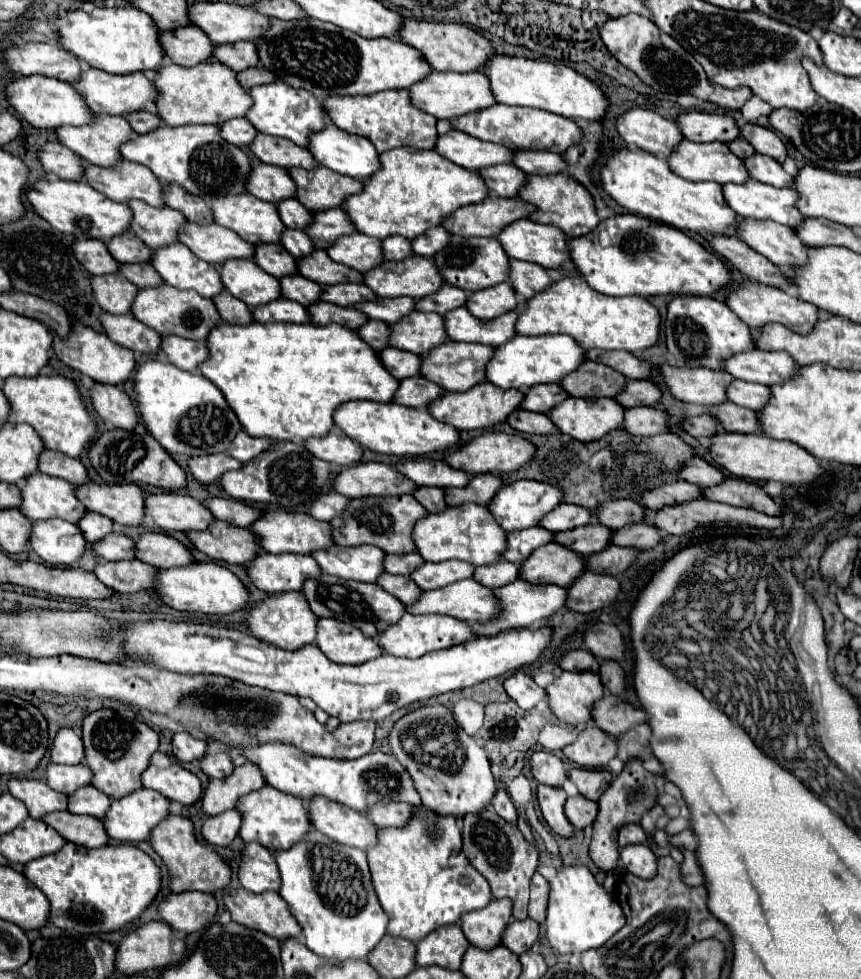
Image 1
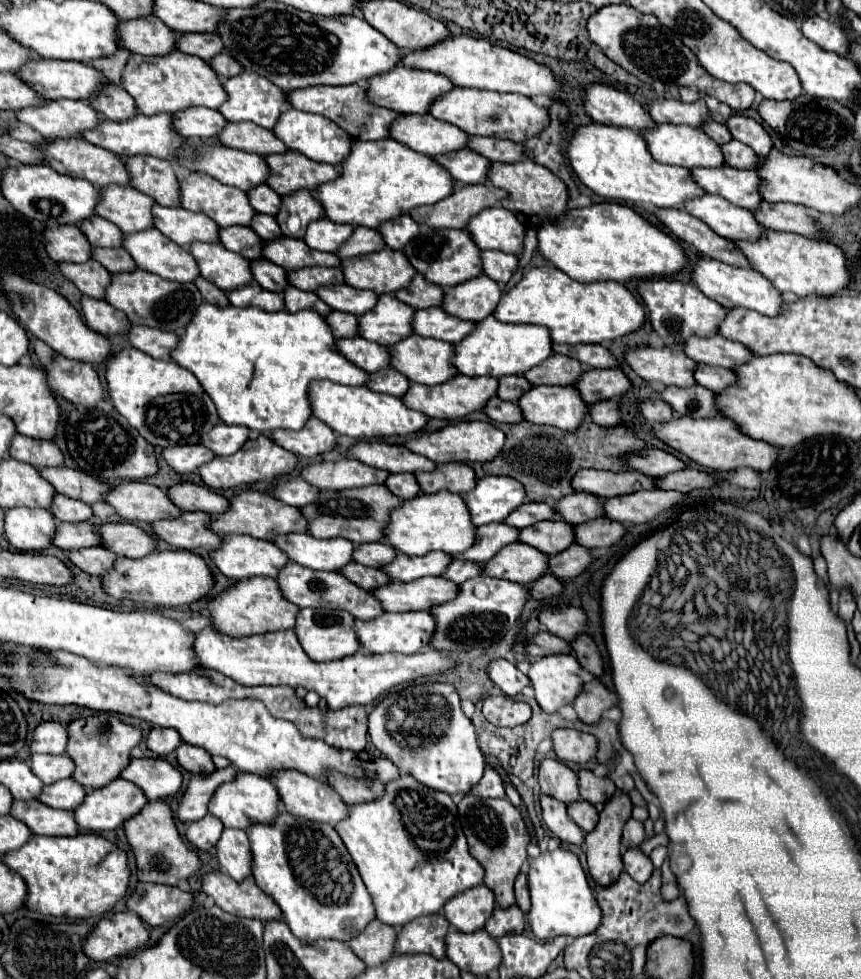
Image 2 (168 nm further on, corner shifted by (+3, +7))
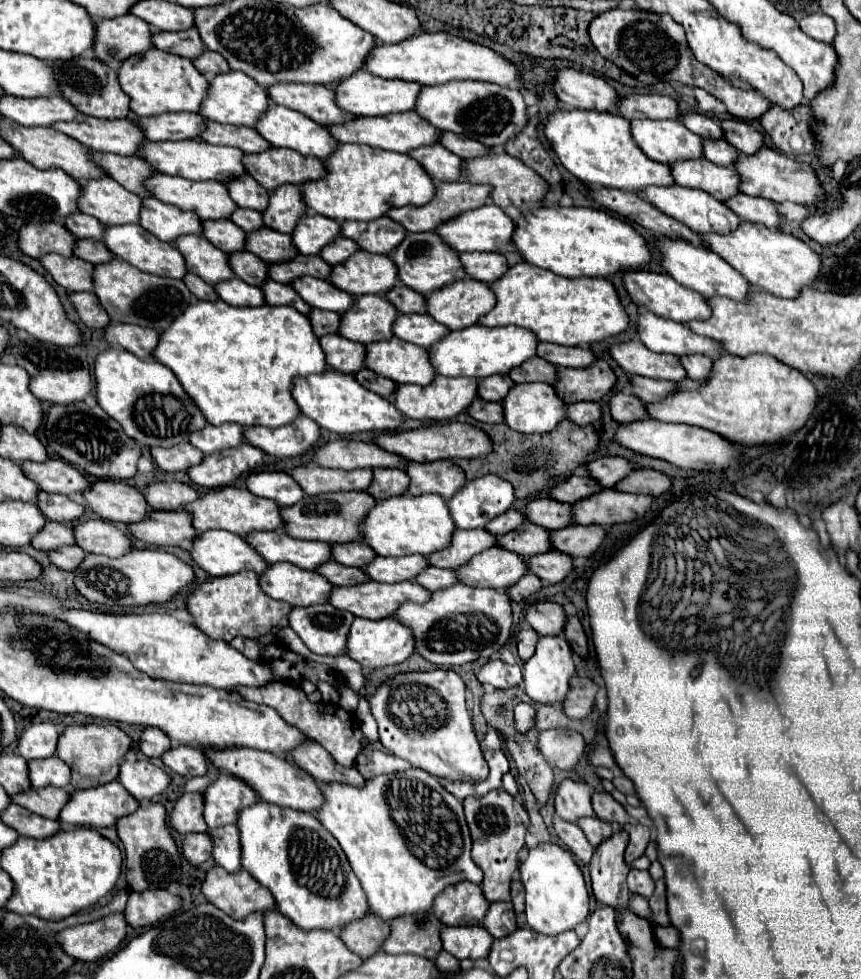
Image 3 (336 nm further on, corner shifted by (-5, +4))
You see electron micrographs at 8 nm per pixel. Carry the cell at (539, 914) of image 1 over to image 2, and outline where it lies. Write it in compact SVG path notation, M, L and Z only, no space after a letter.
M520 874L516 878L514 888L516 888L516 904L520 906L520 910L524 914L528 914L528 906L532 906L530 904L530 898L528 898L528 876L526 874Z

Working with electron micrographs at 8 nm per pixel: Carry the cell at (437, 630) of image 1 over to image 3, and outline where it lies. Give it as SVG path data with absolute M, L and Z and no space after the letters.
M392 617L372 621L372 619L354 619L350 633L348 633L348 643L346 643L346 655L362 665L362 669L372 671L378 667L386 665L396 665L406 661L414 653L414 635L408 627L400 625Z

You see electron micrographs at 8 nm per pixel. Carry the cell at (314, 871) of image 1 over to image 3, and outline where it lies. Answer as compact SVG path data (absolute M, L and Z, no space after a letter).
M258 801L242 809L242 813L238 813L236 827L240 833L242 867L272 893L276 901L276 909L300 929L304 931L328 929L328 931L338 933L348 921L360 919L368 913L366 895L348 859L344 859L344 851L340 849L338 841L322 827L322 823L316 821L312 813L294 811L294 809L278 807L266 801Z

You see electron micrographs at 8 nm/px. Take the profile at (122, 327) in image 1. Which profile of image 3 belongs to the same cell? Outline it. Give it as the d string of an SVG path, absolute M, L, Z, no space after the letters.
M68 293L68 297L86 327L104 329L110 323L108 313L104 311L104 307L100 305L100 301L94 293Z

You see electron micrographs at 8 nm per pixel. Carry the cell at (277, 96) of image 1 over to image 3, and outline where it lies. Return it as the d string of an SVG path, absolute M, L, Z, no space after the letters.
M228 71L228 73L216 75L208 83L208 93L206 93L204 101L202 101L200 115L204 115L210 121L216 121L216 123L254 127L258 117L266 111L268 103L270 103L270 99L268 99L268 93L266 93L264 87L260 87L256 81L252 81L246 73Z

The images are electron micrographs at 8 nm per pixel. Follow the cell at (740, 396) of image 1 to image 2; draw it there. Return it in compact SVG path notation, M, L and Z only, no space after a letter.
M698 364L696 368L696 382L712 392L720 392L726 390L728 386L732 386L732 382L736 382L736 374L728 368L720 368L720 366L706 366L706 364Z

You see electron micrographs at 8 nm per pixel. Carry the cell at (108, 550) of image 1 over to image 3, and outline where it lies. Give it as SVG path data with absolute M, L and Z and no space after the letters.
M46 521L44 529L40 529L40 533L36 533L36 539L32 539L32 547L42 551L58 549L62 545L74 545L74 531L72 527L54 521Z

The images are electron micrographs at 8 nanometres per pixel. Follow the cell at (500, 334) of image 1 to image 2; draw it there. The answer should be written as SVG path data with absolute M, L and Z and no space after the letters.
M434 306L432 310L416 310L414 316L416 334L446 340L452 344L464 340L472 332L474 324L476 322L464 322L462 318L448 316L448 312L444 312L440 306L438 308Z

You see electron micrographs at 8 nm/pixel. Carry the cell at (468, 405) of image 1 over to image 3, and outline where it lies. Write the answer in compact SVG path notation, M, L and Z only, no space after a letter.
M436 375L430 385L396 385L394 389L394 407L410 419L452 419L458 413L464 413L468 405L478 397L478 381L468 377L440 377Z

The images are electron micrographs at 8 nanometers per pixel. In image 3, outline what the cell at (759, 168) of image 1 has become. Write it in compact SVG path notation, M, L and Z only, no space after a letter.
M704 139L704 157L716 165L730 167L736 161L738 151L724 139Z

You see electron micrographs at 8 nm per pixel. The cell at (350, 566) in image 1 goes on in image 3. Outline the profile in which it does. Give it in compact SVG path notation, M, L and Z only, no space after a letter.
M284 531L246 533L244 541L264 557L264 561L286 561L300 569L316 569L320 563L330 561L330 545L322 541L292 539Z

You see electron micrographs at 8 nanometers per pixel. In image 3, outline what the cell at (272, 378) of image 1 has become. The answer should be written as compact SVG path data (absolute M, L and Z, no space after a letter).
M220 299L188 305L188 309L184 309L184 313L180 313L180 317L176 317L176 321L172 321L172 325L164 329L164 333L160 333L158 345L154 347L152 355L158 363L172 369L172 373L180 379L184 391L192 397L196 407L204 413L204 419L212 425L288 425L296 419L296 415L300 415L298 405L290 393L294 377L324 373L328 369L324 351L320 349L318 337L312 333L306 315L298 313L292 307L234 307Z

